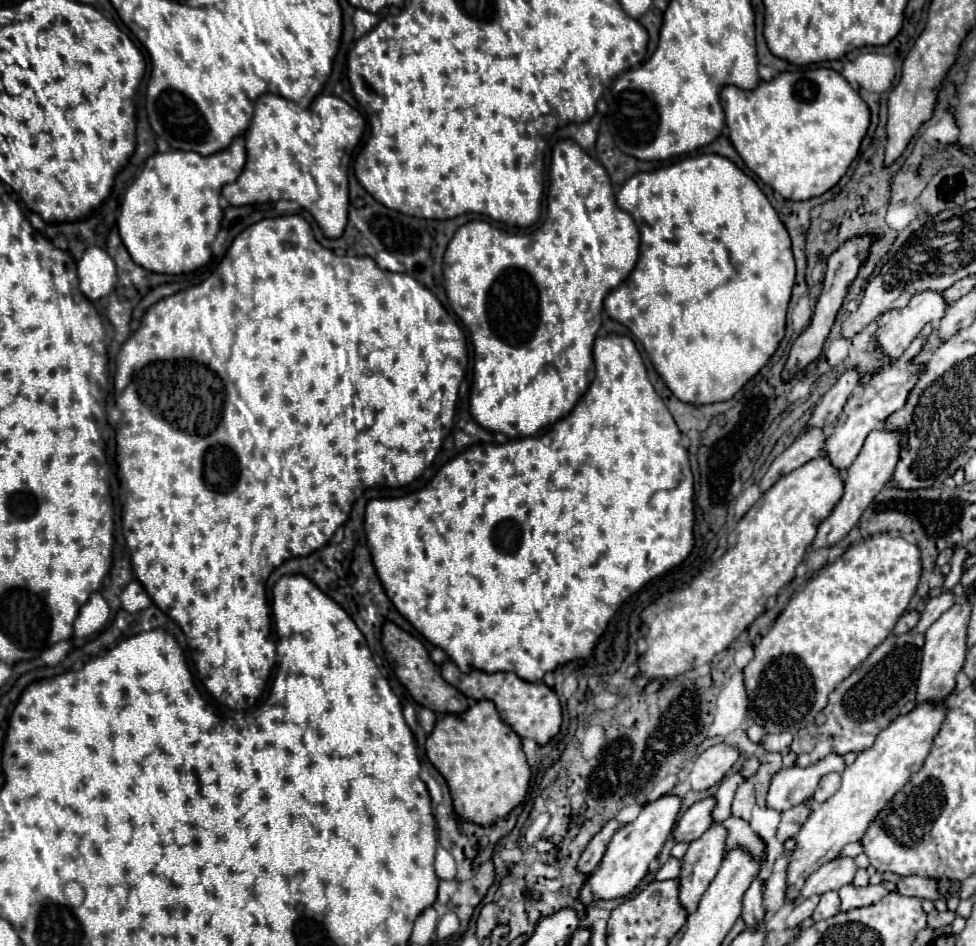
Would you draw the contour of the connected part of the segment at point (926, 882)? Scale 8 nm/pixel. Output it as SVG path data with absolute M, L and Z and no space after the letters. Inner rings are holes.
M908 876L904 880L898 882L898 892L904 896L916 896L916 898L926 898L926 900L936 900L936 898L944 898L938 890L936 890L936 882L932 878L920 878L920 876Z

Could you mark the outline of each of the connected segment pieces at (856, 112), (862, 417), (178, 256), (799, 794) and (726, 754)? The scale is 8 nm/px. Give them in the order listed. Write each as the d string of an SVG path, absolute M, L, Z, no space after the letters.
M832 68L804 70L804 92L796 94L796 72L780 72L768 82L760 82L754 90L724 86L720 102L726 114L730 142L742 156L746 166L786 200L808 200L830 190L848 170L860 150L860 142L870 124L870 110L858 92Z
M922 330L922 334L914 340L914 344L904 352L902 358L892 362L892 366L884 368L882 372L864 378L868 384L858 384L854 388L854 394L850 394L842 414L838 416L838 422L834 422L834 426L830 426L830 434L826 436L826 442L824 442L824 448L822 448L822 454L828 456L830 464L836 470L842 470L842 472L848 470L850 464L854 462L854 458L858 456L858 452L860 452L866 436L870 434L870 430L882 428L884 420L892 412L900 410L906 404L908 392L914 388L914 384L916 384L916 380L922 372L922 366L912 364L912 358L920 352L924 340L926 340L926 330Z
M236 136L226 150L210 156L184 150L152 154L144 162L142 174L126 188L120 206L118 234L130 258L158 274L188 274L204 266L212 256L210 246L220 230L220 190L240 176L244 162L242 136Z
M830 754L814 766L808 768L784 768L776 776L766 792L766 808L770 810L788 810L790 806L802 804L804 798L812 796L820 778L828 772L842 772L844 760L838 754Z
M716 744L704 750L694 762L690 770L690 786L696 792L718 786L722 778L728 774L732 764L738 760L740 752L726 744Z

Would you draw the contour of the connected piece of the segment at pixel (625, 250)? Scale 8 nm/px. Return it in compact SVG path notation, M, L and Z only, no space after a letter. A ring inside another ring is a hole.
M558 140L552 148L552 162L550 162L550 188L548 188L548 214L554 214L554 218L546 218L540 228L536 228L530 234L518 234L510 232L506 234L504 228L496 228L486 220L472 220L460 226L450 240L446 254L444 254L444 286L448 294L448 302L456 316L462 320L462 324L470 330L470 338L474 344L474 380L470 388L470 414L478 420L480 426L502 432L510 438L526 438L526 436L538 436L542 430L550 428L554 422L570 414L578 398L586 392L590 382L594 380L594 360L592 360L592 342L596 338L596 332L600 328L600 312L602 302L610 290L620 286L628 274L632 272L636 260L639 258L640 232L630 214L626 214L622 208L618 208L614 190L610 184L610 178L604 170L604 166L594 160L588 152L584 152L574 140Z

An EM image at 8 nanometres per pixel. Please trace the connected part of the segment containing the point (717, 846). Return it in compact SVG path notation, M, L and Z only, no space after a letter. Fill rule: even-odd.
M714 824L702 838L690 842L688 852L682 858L682 870L678 876L678 900L682 908L692 914L698 906L698 898L706 892L706 886L714 880L724 858L726 830Z

